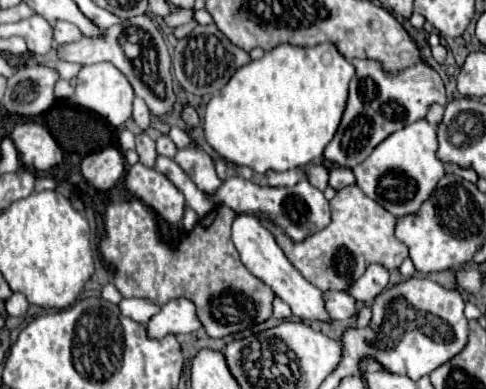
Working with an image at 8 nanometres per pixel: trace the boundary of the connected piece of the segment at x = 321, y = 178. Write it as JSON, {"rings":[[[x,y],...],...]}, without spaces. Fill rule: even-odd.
{"rings":[[[310,162],[306,166],[306,180],[318,190],[324,190],[328,186],[328,170],[320,162]]]}

